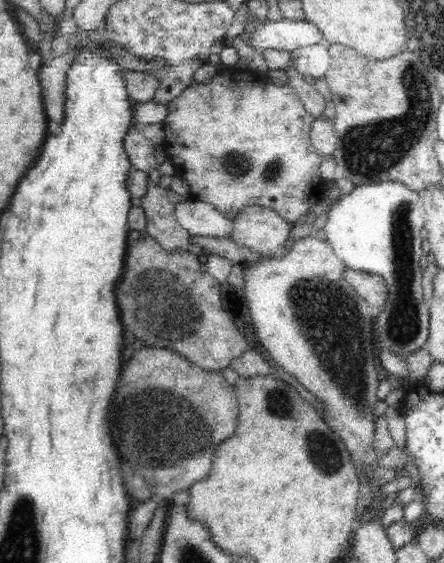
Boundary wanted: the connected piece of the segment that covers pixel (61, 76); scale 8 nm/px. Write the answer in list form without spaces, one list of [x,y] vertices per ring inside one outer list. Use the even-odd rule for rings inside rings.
[[[68,51],[52,59],[49,65],[41,63],[38,69],[38,81],[48,121],[61,123],[64,119],[66,75],[74,63],[76,63],[76,53]]]

